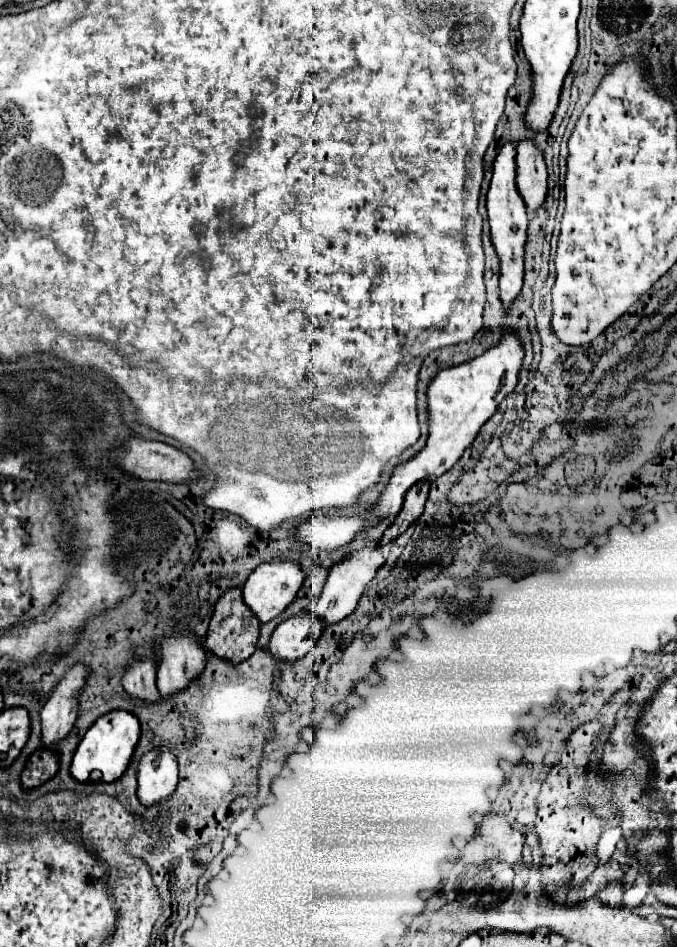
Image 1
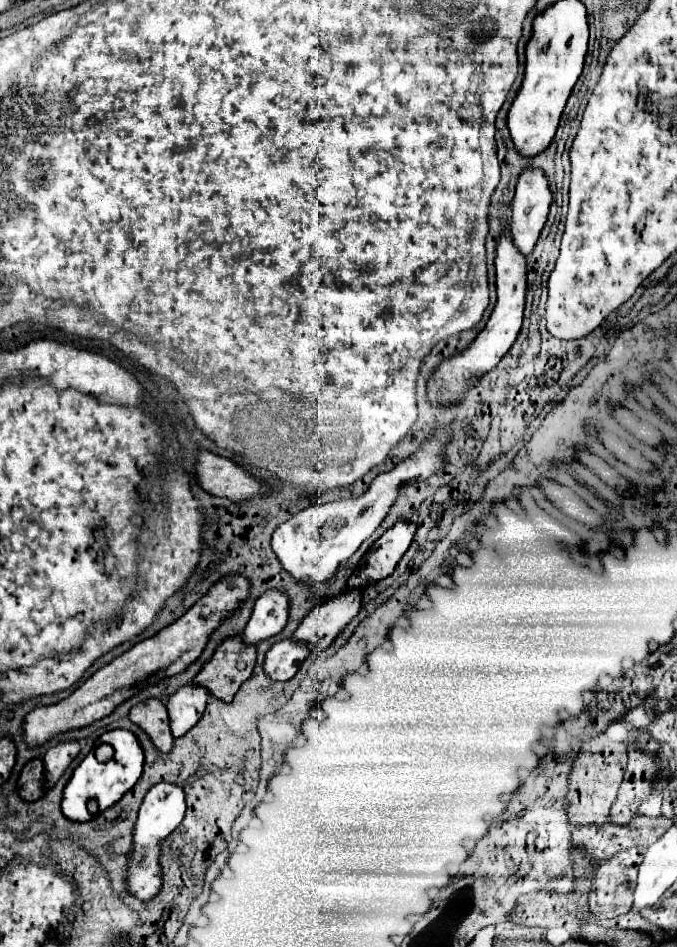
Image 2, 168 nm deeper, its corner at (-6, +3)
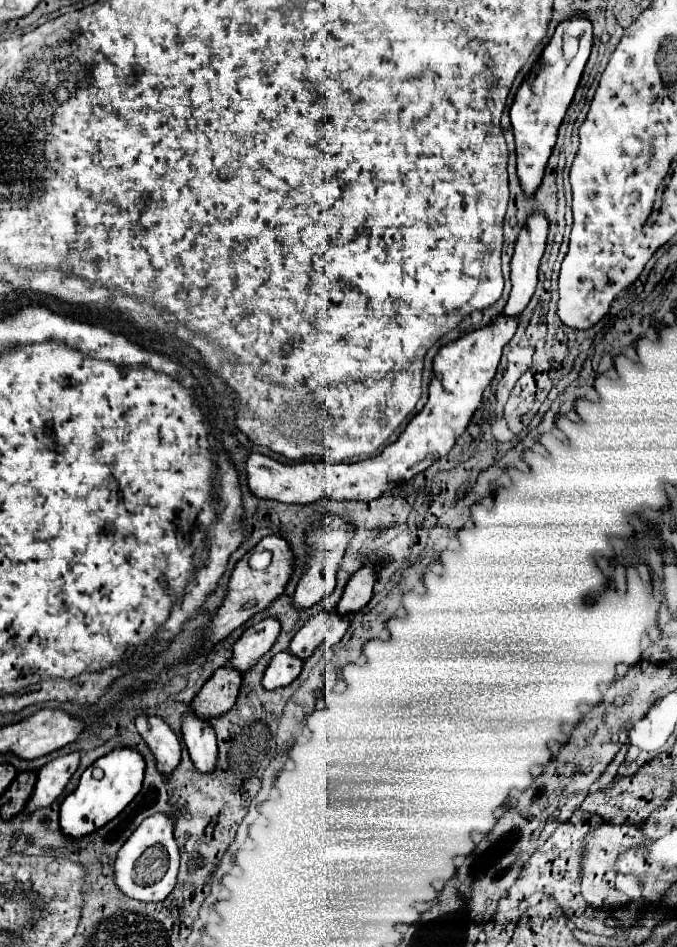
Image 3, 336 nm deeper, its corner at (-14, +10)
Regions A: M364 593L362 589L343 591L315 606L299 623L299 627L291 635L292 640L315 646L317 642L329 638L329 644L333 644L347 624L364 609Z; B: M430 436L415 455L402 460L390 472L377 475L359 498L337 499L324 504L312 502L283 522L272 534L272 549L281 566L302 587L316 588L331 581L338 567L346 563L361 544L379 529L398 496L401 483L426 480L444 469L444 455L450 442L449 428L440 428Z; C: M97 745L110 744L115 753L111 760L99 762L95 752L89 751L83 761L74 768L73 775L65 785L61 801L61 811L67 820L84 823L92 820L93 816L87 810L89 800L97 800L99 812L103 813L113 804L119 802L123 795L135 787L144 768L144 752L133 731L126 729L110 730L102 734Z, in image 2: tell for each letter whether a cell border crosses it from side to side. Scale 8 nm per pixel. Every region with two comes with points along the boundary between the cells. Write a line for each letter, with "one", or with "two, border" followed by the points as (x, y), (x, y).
A: one
B: one
C: one

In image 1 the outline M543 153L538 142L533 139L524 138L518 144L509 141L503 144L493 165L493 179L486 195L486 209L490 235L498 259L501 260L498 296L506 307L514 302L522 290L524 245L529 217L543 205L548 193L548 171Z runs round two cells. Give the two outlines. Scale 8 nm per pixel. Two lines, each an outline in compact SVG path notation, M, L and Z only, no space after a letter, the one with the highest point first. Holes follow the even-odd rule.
M521 139L517 149L517 189L526 205L528 215L532 215L546 200L548 171L544 151L533 139Z
M509 141L503 144L500 153L493 165L493 175L489 191L487 192L486 204L487 215L489 218L490 235L497 252L498 259L501 260L500 269L501 276L499 277L499 298L504 306L509 306L517 295L519 295L523 286L523 256L524 245L527 235L527 226L530 220L530 215L526 210L525 202L517 189L517 149L515 142Z

